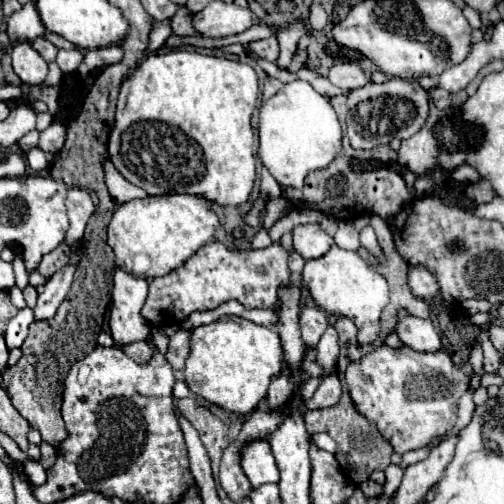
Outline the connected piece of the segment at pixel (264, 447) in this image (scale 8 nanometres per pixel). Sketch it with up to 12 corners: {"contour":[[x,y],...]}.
{"contour":[[252,440],[240,466],[252,488],[280,480],[268,440]]}

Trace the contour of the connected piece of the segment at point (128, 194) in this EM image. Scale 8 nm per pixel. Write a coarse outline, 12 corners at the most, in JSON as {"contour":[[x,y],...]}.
{"contour":[[108,160],[106,186],[116,204],[146,196],[130,184]]}

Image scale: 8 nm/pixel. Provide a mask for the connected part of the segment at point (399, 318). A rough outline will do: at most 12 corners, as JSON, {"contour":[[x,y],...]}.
{"contour":[[398,310],[396,334],[420,352],[442,348],[432,320]]}

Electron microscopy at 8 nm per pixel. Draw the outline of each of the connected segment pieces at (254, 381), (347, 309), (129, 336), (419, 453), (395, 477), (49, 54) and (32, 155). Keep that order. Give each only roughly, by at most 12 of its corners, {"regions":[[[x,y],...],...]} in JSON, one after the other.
{"regions":[[[190,328],[192,394],[250,414],[280,372],[274,328]],[[334,244],[304,264],[318,308],[356,322],[360,344],[380,332],[390,292],[356,252]],[[114,272],[110,334],[118,346],[146,340],[140,316],[148,282]],[[430,448],[406,452],[401,467],[406,468],[428,456]],[[390,464],[380,498],[392,498],[402,480],[402,468]],[[44,36],[32,42],[46,62],[56,60],[58,48]],[[38,147],[30,149],[28,160],[34,160],[29,166],[39,172],[50,166],[53,154]]]}

